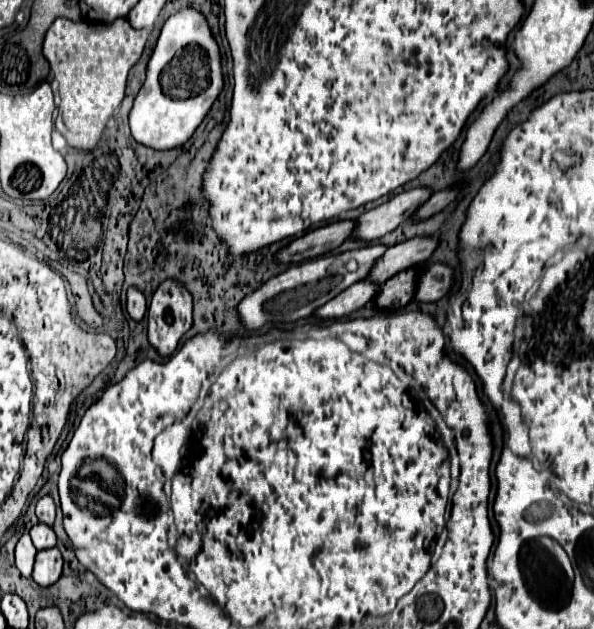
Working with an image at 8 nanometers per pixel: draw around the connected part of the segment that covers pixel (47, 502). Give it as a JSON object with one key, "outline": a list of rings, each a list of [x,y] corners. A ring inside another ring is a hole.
{"outline":[[[51,495],[41,497],[41,499],[37,501],[35,513],[37,513],[37,519],[39,519],[41,523],[53,527],[53,523],[55,523],[55,501],[53,501],[53,497],[51,497]]]}

